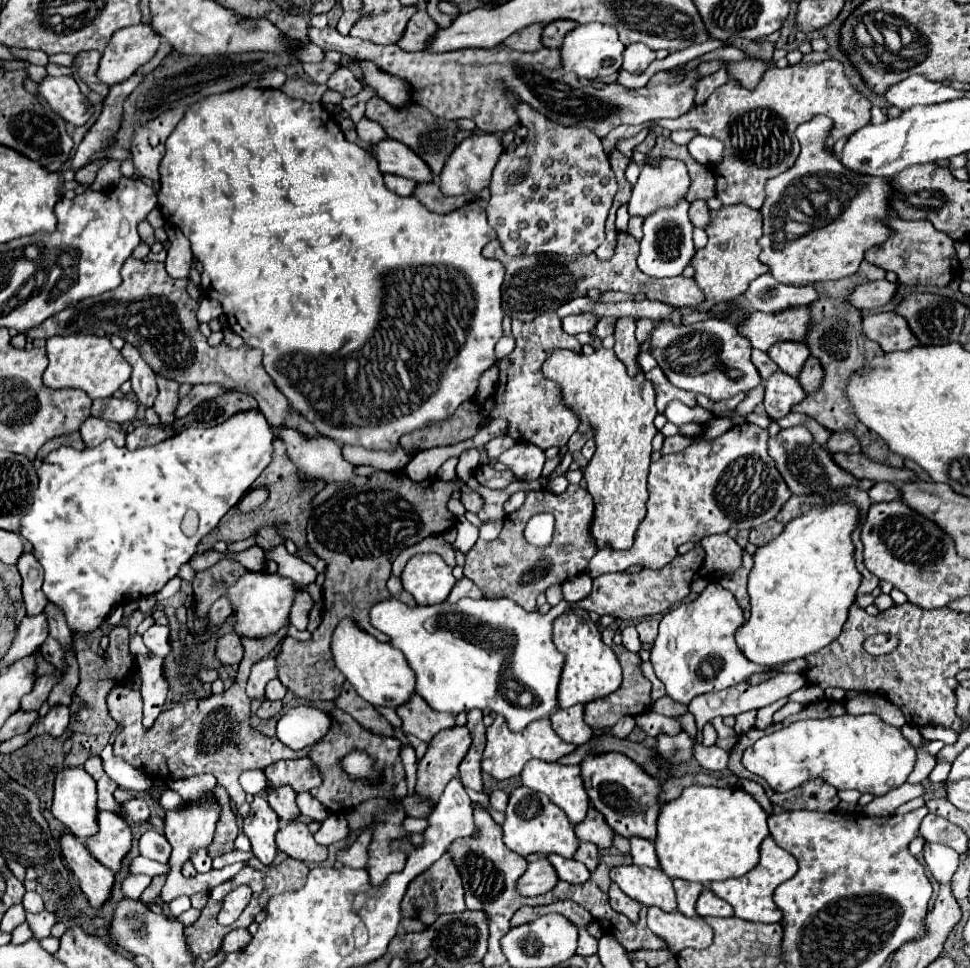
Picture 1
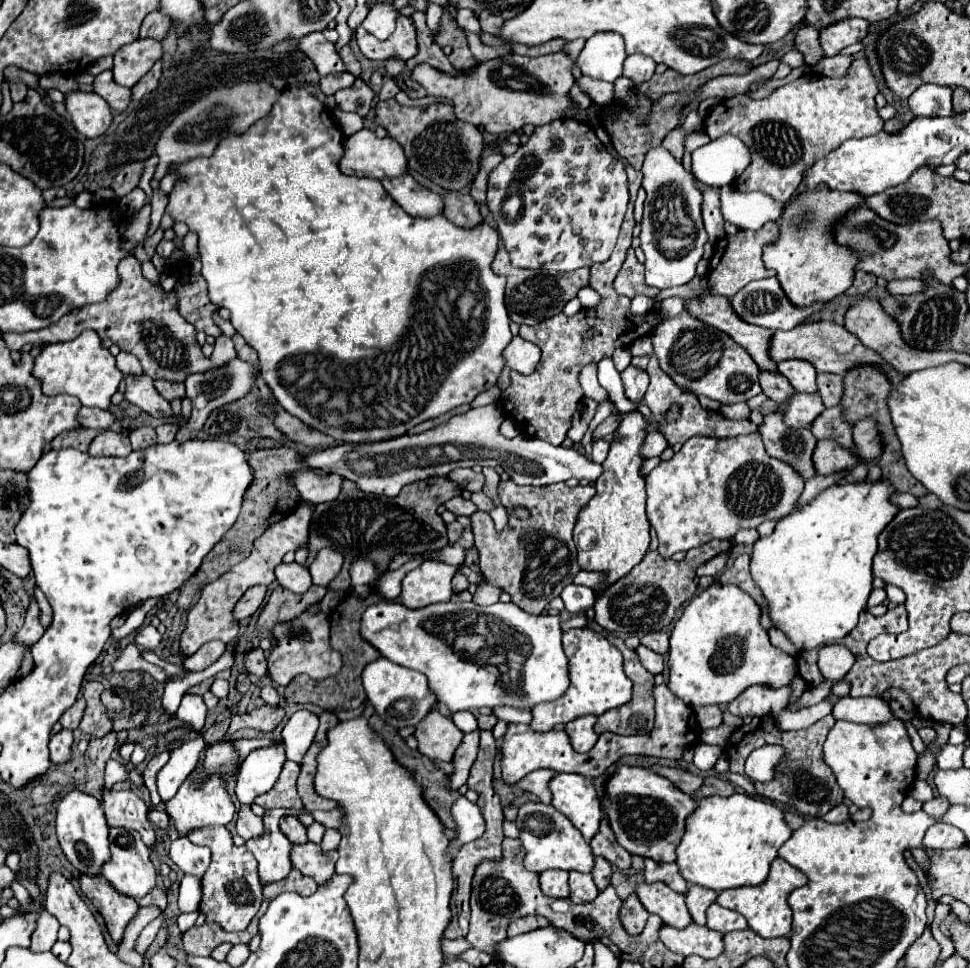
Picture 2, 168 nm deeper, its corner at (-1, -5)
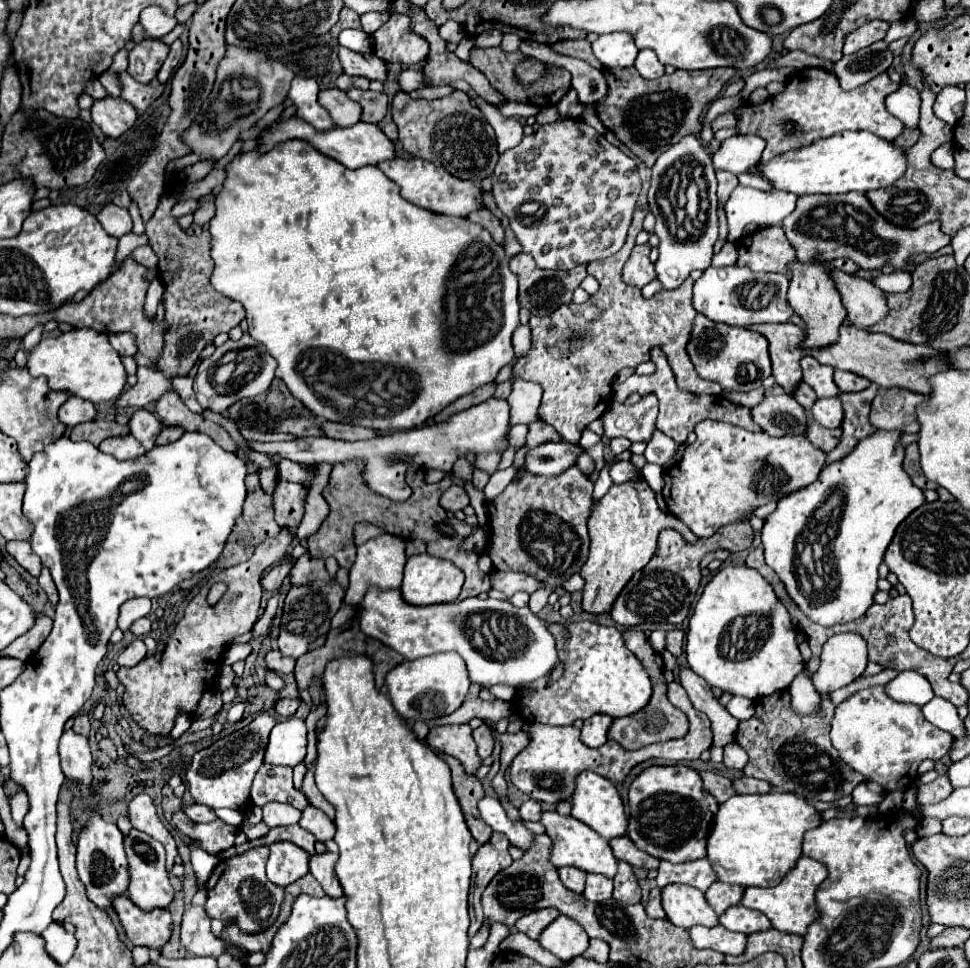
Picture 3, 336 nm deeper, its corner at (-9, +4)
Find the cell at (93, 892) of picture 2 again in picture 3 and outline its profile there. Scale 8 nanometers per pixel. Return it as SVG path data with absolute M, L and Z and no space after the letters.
M118 895L116 899L112 899L112 905L120 917L126 937L134 945L160 949L170 939L172 917L168 909L140 911L140 907L136 907L126 895Z

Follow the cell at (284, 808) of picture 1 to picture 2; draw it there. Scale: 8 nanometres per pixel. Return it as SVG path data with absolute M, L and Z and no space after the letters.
M288 816L288 818L282 818L280 820L280 830L284 832L284 836L292 842L292 844L304 844L308 842L306 838L306 828L300 824L298 818L294 816Z

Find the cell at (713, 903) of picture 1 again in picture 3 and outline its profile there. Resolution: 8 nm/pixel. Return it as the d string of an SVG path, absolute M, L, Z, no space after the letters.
M744 905L730 907L726 915L720 915L720 925L724 925L730 931L740 931L740 933L754 933L754 931L764 931L772 927L768 917Z

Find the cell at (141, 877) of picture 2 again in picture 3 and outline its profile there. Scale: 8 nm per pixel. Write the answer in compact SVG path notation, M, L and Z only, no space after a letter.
M132 829L124 837L124 849L128 855L128 875L130 875L128 897L132 899L132 903L136 903L140 909L146 909L146 911L154 907L168 907L168 903L172 901L174 889L170 885L166 865L164 865L164 847L156 839L148 837L144 831Z

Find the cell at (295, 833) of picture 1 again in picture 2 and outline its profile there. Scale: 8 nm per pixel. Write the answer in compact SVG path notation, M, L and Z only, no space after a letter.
M312 842L294 846L292 848L292 864L304 876L310 876L312 880L316 880L318 886L324 886L334 876L336 850L326 854L318 844L312 844Z

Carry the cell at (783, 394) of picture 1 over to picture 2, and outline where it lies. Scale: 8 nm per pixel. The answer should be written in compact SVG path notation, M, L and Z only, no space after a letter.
M794 394L788 404L782 406L784 422L792 428L810 428L814 420L824 412L822 398L818 394Z

